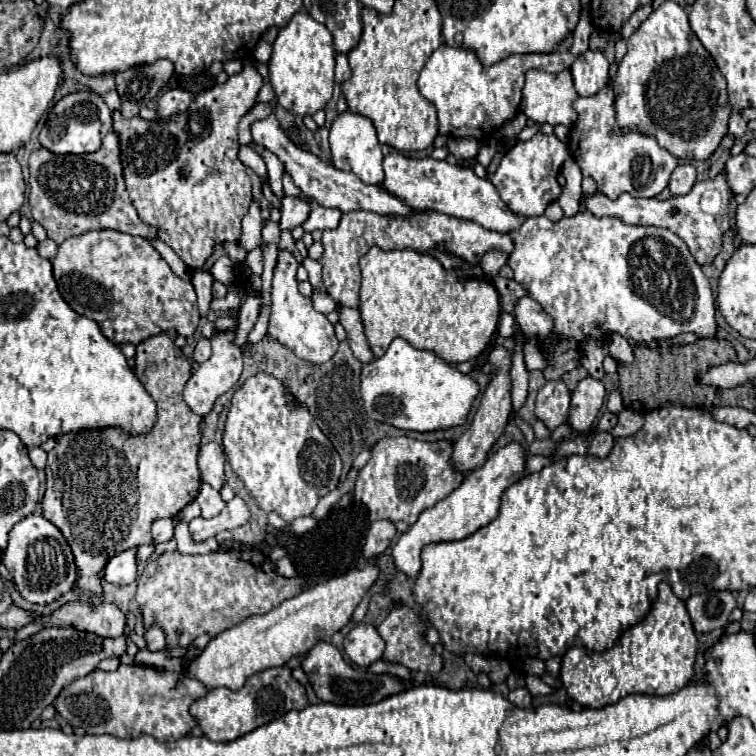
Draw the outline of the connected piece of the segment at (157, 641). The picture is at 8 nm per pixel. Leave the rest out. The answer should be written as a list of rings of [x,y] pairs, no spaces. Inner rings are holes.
[[[150,627],[144,633],[146,639],[146,647],[148,651],[162,651],[166,647],[166,639],[164,639],[164,631],[160,627]]]

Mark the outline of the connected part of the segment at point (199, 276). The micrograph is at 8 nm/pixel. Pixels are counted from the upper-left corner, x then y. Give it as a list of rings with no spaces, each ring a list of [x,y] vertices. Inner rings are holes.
[[[210,271],[192,273],[192,285],[194,285],[196,295],[198,295],[198,311],[200,311],[200,317],[206,317],[208,311],[210,311],[212,283],[214,283],[214,277],[212,277]]]

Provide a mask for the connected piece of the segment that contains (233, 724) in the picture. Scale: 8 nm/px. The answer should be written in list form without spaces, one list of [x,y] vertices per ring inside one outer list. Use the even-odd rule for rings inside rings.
[[[282,665],[274,669],[260,671],[244,683],[242,689],[232,691],[226,687],[218,687],[208,691],[204,697],[196,699],[190,705],[190,715],[198,721],[202,733],[212,741],[234,741],[240,735],[254,731],[260,725],[266,725],[274,719],[280,719],[292,709],[304,709],[308,705],[306,689],[292,677],[292,669]]]

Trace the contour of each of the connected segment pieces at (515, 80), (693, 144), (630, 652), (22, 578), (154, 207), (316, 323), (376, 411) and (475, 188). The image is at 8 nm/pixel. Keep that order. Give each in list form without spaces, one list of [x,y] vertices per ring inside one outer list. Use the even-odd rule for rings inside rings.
[[[582,9],[582,15],[580,15],[580,21],[578,21],[578,27],[576,31],[580,31],[580,41],[578,37],[574,37],[574,45],[568,53],[526,53],[526,55],[510,55],[490,67],[484,67],[476,55],[472,55],[472,51],[466,51],[466,49],[454,49],[454,47],[448,47],[448,45],[440,45],[432,55],[430,59],[426,61],[420,77],[418,77],[418,91],[420,95],[434,103],[436,111],[438,111],[438,133],[440,135],[448,135],[448,137],[472,137],[476,141],[484,141],[486,137],[490,137],[494,131],[498,131],[498,127],[506,121],[506,119],[512,119],[514,113],[518,111],[520,107],[520,99],[522,99],[522,87],[524,87],[524,75],[528,69],[540,69],[540,71],[546,71],[546,73],[560,73],[564,69],[568,69],[572,65],[572,59],[588,49],[588,39],[590,39],[590,33],[592,33],[592,23],[588,19],[588,9]]]
[[[664,1],[652,15],[634,31],[628,39],[628,51],[618,65],[618,73],[612,81],[616,93],[616,131],[618,133],[642,133],[654,137],[660,147],[670,151],[676,159],[708,159],[722,137],[728,133],[728,117],[732,113],[728,103],[726,79],[718,71],[714,59],[704,49],[700,39],[688,25],[688,13],[674,1]]]
[[[668,583],[658,585],[656,603],[648,615],[630,627],[612,649],[604,653],[572,647],[562,657],[562,683],[566,693],[588,709],[616,705],[626,695],[672,695],[684,689],[694,675],[698,639],[686,611],[686,603],[678,599]]]
[[[28,515],[10,531],[8,547],[4,549],[2,563],[12,575],[20,595],[38,605],[48,605],[56,601],[60,595],[68,593],[76,581],[76,565],[74,555],[56,525],[52,525],[42,515]]]
[[[244,63],[242,73],[232,75],[224,85],[216,85],[198,95],[192,107],[180,115],[160,121],[146,121],[142,117],[124,119],[120,111],[112,111],[116,133],[120,133],[124,179],[140,219],[160,229],[160,239],[186,263],[188,269],[200,269],[212,255],[212,249],[222,241],[238,241],[242,233],[242,217],[248,213],[252,201],[252,183],[248,167],[238,159],[238,123],[254,107],[254,99],[262,87],[258,71]]]
[[[280,249],[278,251],[278,261],[276,261],[276,267],[274,267],[274,277],[272,277],[270,323],[268,323],[266,337],[270,341],[278,341],[284,347],[292,349],[304,361],[310,361],[310,363],[326,363],[336,353],[338,339],[334,337],[334,327],[326,319],[326,315],[318,313],[312,307],[312,299],[310,297],[304,297],[298,291],[296,269],[298,269],[296,257],[290,251]]]
[[[398,337],[382,357],[362,367],[360,395],[368,417],[374,421],[406,431],[436,431],[466,421],[472,401],[478,395],[478,383],[434,353],[414,349]]]
[[[390,153],[384,157],[384,173],[386,179],[382,187],[420,211],[440,211],[444,215],[468,219],[492,231],[504,233],[518,229],[526,219],[524,215],[510,211],[508,205],[500,199],[496,187],[488,179],[476,177],[476,173],[470,167],[450,165],[446,161],[436,161],[432,157],[412,159],[404,157],[402,153]]]

